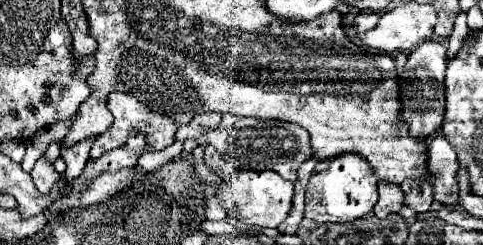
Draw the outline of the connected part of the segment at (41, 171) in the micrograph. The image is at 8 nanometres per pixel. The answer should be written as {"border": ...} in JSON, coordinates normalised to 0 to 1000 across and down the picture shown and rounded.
{"border":[[[85,641],[72,665],[72,682],[64,698],[64,722],[68,722],[68,747],[72,747],[72,763],[77,763],[81,788],[101,788],[106,763],[114,755],[114,739],[122,731],[122,706],[110,690],[106,657],[97,657],[93,641]]]}

